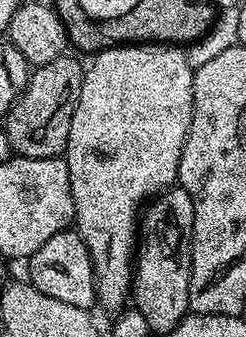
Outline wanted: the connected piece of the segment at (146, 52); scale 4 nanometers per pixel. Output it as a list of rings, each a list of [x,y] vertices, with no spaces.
[[[123,45],[110,47],[107,51],[97,52],[94,59],[85,68],[80,85],[80,97],[76,109],[72,113],[72,129],[68,133],[68,145],[66,146],[65,161],[68,165],[68,177],[72,185],[72,201],[74,202],[74,221],[79,237],[88,245],[88,253],[92,257],[92,269],[94,270],[94,294],[99,304],[106,307],[118,309],[127,302],[132,291],[134,281],[134,261],[136,248],[140,242],[140,212],[147,201],[153,200],[170,190],[178,181],[178,170],[180,169],[180,157],[184,149],[184,141],[188,129],[192,125],[192,85],[194,84],[194,68],[186,59],[186,51],[178,45]]]

